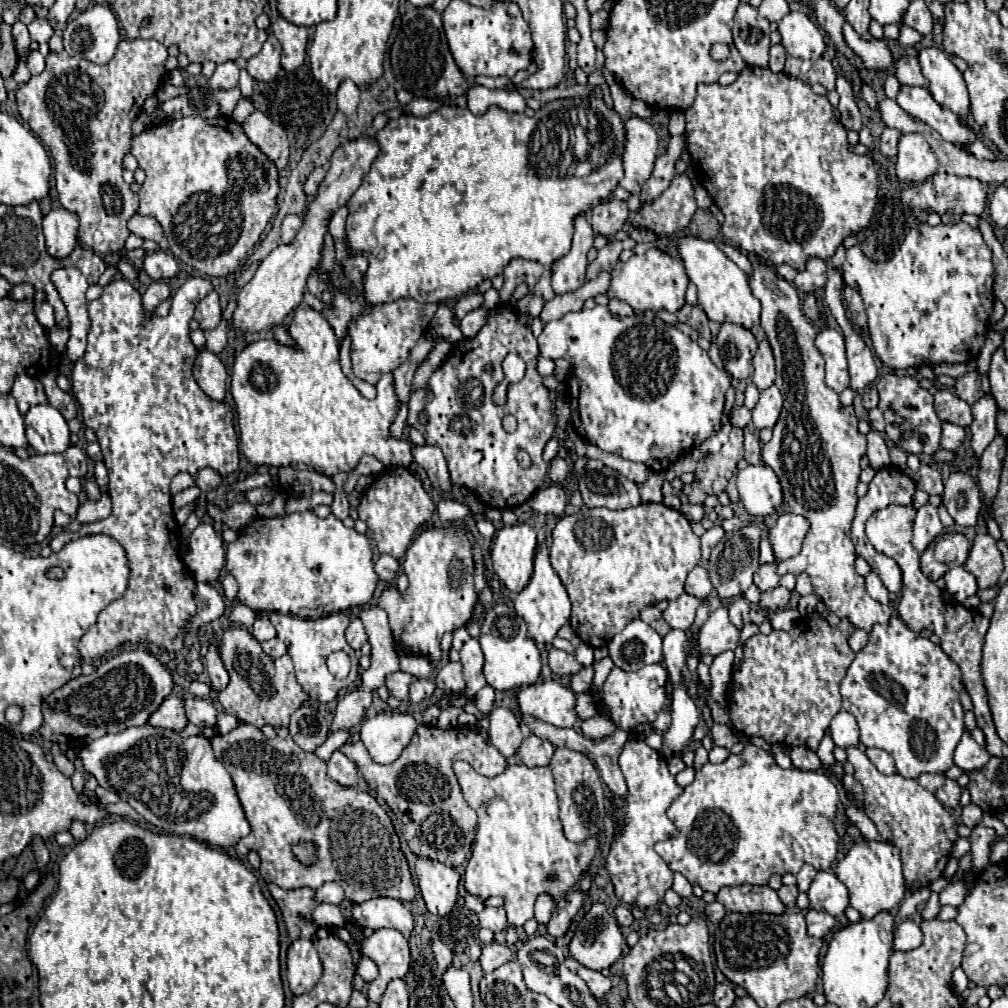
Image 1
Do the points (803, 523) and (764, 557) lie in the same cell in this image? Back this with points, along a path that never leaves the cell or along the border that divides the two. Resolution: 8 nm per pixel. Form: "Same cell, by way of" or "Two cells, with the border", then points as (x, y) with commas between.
Two cells, with the border (766, 534), (768, 539), (770, 540), (772, 549), (775, 551), (776, 562)

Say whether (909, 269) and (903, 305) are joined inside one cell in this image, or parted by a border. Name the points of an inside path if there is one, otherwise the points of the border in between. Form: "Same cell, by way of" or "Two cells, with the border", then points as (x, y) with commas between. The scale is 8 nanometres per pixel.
Same cell, by way of (898, 302)

